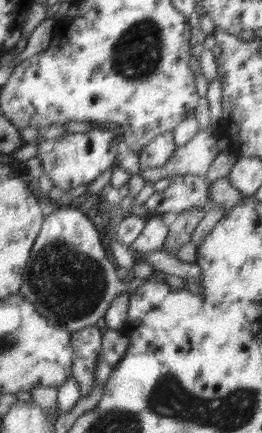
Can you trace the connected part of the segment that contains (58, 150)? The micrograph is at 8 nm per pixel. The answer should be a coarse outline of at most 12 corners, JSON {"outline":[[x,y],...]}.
{"outline":[[98,128],[42,140],[36,158],[71,190],[115,165],[116,133]]}

